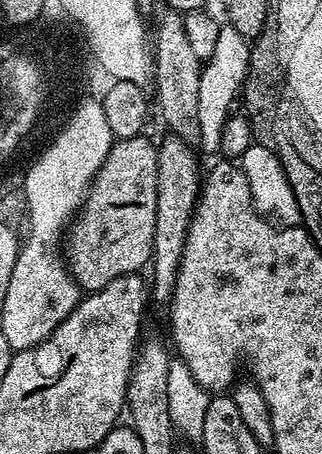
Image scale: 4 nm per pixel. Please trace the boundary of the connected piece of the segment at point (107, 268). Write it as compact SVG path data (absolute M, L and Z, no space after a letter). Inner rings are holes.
M148 136L113 141L112 151L88 187L88 197L66 234L66 268L81 291L95 292L110 280L143 271L151 263L158 188L156 151Z

